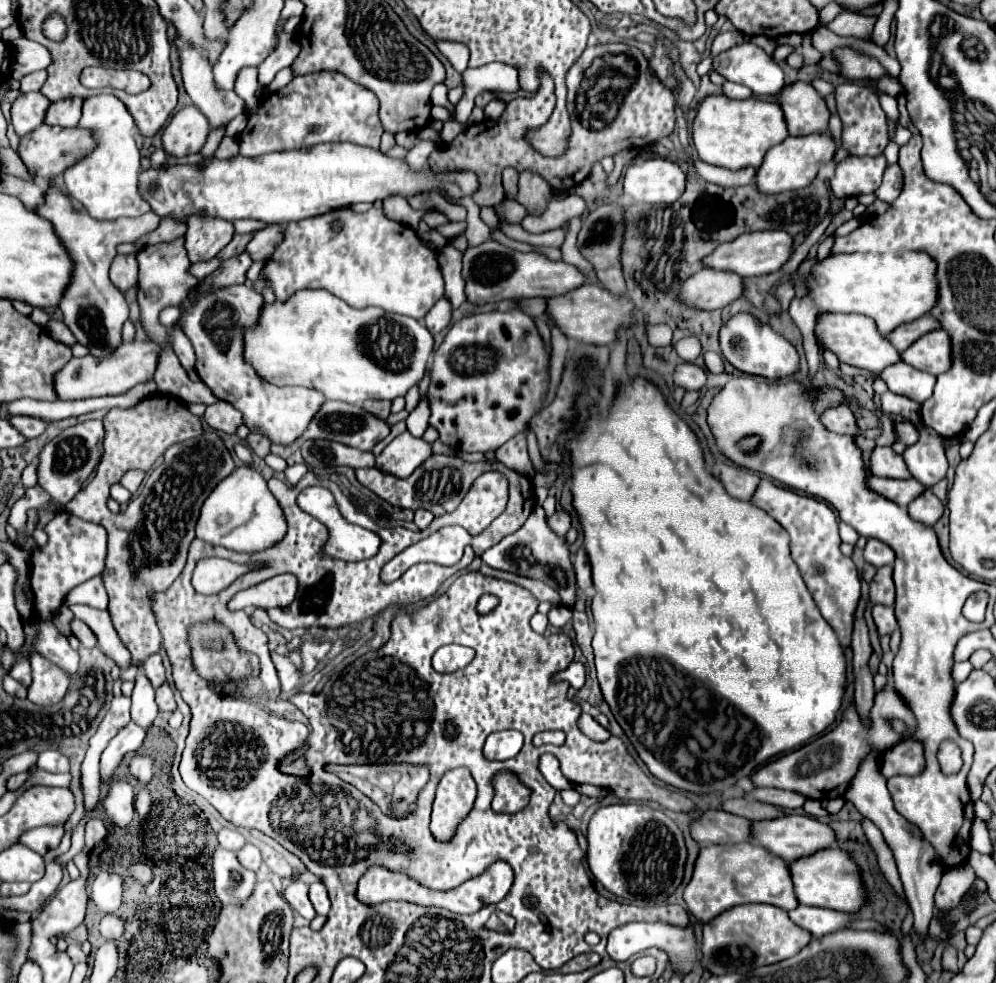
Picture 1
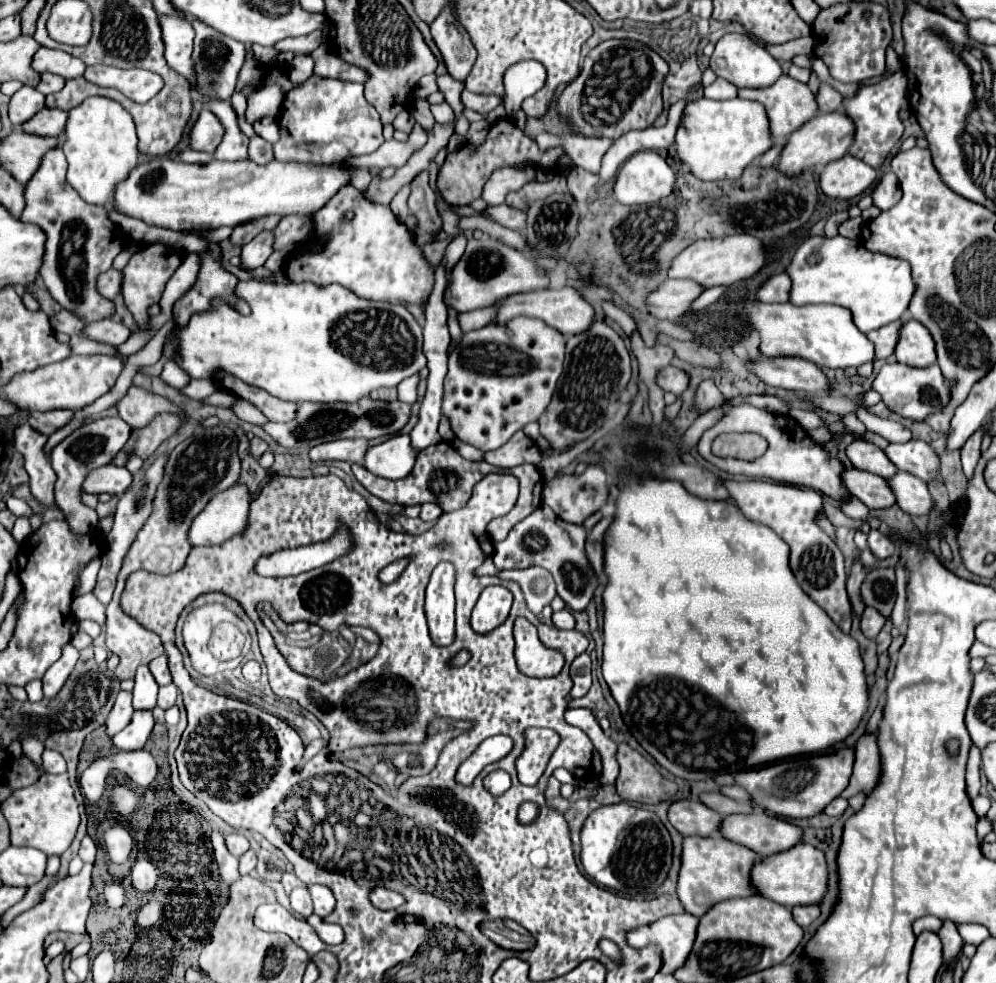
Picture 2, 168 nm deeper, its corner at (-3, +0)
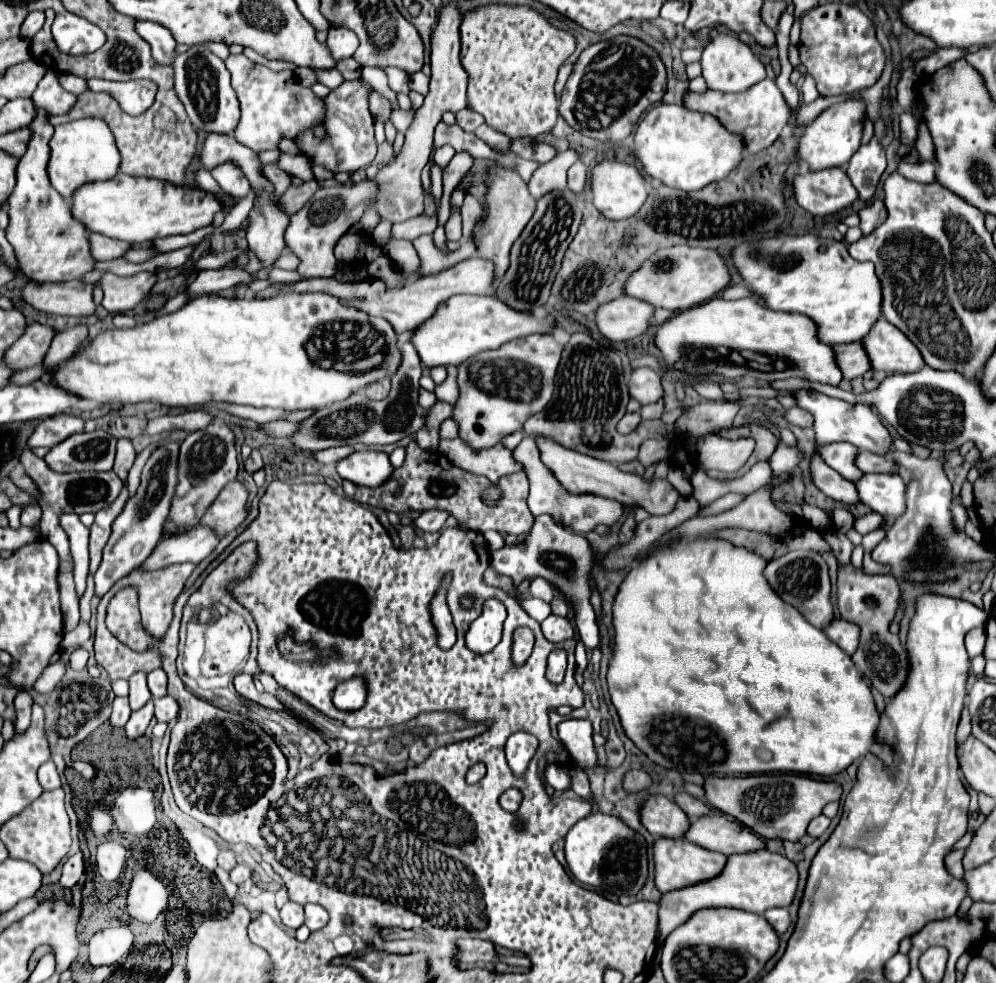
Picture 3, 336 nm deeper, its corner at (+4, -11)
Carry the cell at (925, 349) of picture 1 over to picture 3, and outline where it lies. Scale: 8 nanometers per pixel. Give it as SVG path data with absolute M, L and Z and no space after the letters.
M886 318L876 322L876 328L864 338L864 348L872 356L872 368L892 372L918 372L926 364L920 350Z

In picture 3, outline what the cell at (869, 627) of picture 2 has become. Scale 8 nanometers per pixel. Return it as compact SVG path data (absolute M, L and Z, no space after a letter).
M834 620L834 624L828 626L826 636L836 642L846 654L854 654L860 642L860 628L854 622L846 622L846 620Z

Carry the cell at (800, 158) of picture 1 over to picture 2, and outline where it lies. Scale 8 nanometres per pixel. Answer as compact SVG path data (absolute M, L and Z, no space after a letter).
M833 111L833 113L819 113L807 125L801 125L791 137L787 137L785 149L779 159L779 169L787 175L797 175L803 171L803 167L811 167L821 161L821 165L827 165L829 161L841 159L847 149L851 147L851 137L855 137L855 125L843 117L843 111Z

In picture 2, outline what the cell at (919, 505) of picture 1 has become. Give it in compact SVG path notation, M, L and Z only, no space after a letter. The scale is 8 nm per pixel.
M895 473L895 477L889 477L887 483L891 485L891 491L895 493L897 505L909 513L909 515L927 515L933 507L933 497L929 493L929 487L925 481L919 481L919 477L911 477L911 473Z

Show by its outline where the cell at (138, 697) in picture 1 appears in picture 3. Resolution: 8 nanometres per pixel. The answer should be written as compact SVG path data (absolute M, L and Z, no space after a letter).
M136 672L134 676L130 676L130 708L138 710L142 708L150 698L150 690L146 686L146 674L144 672Z

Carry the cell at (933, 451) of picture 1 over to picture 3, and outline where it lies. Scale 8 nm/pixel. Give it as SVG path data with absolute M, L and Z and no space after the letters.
M858 452L856 456L856 464L860 466L862 472L872 472L872 474L898 474L900 468L894 460L872 454L872 452Z

